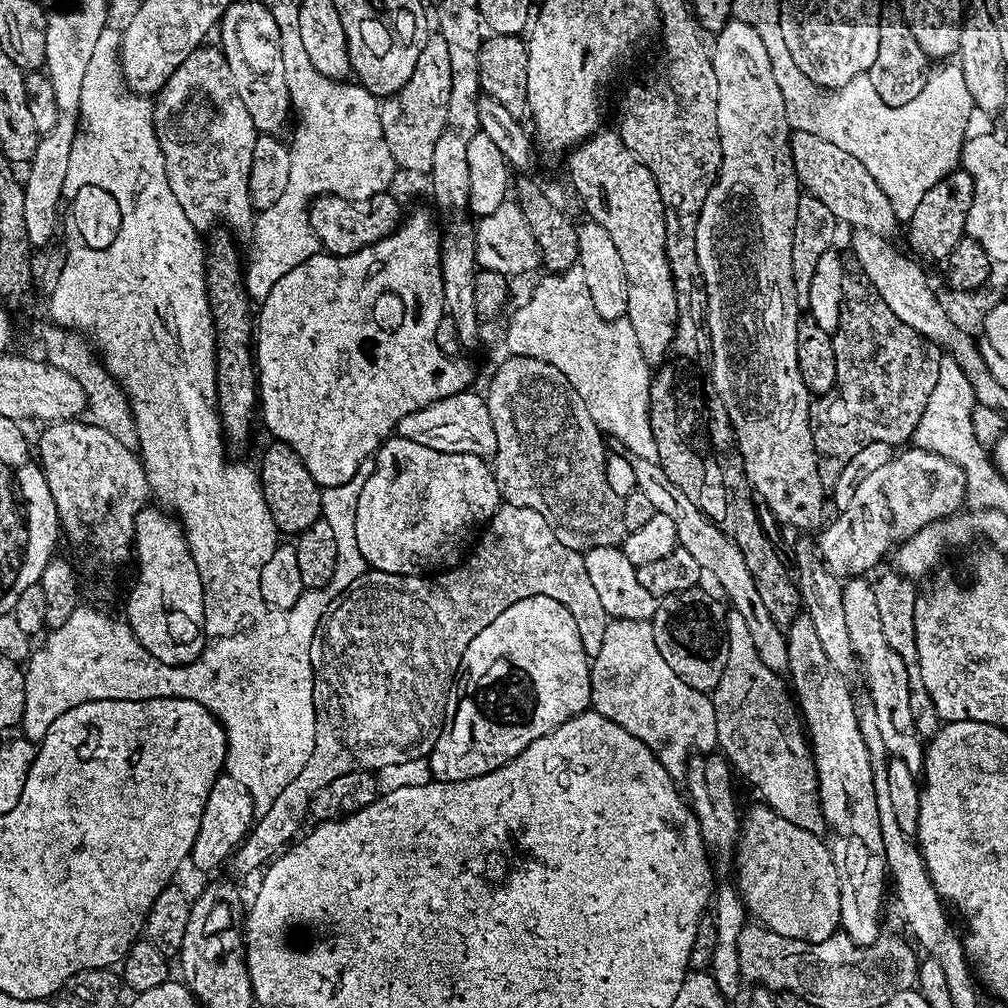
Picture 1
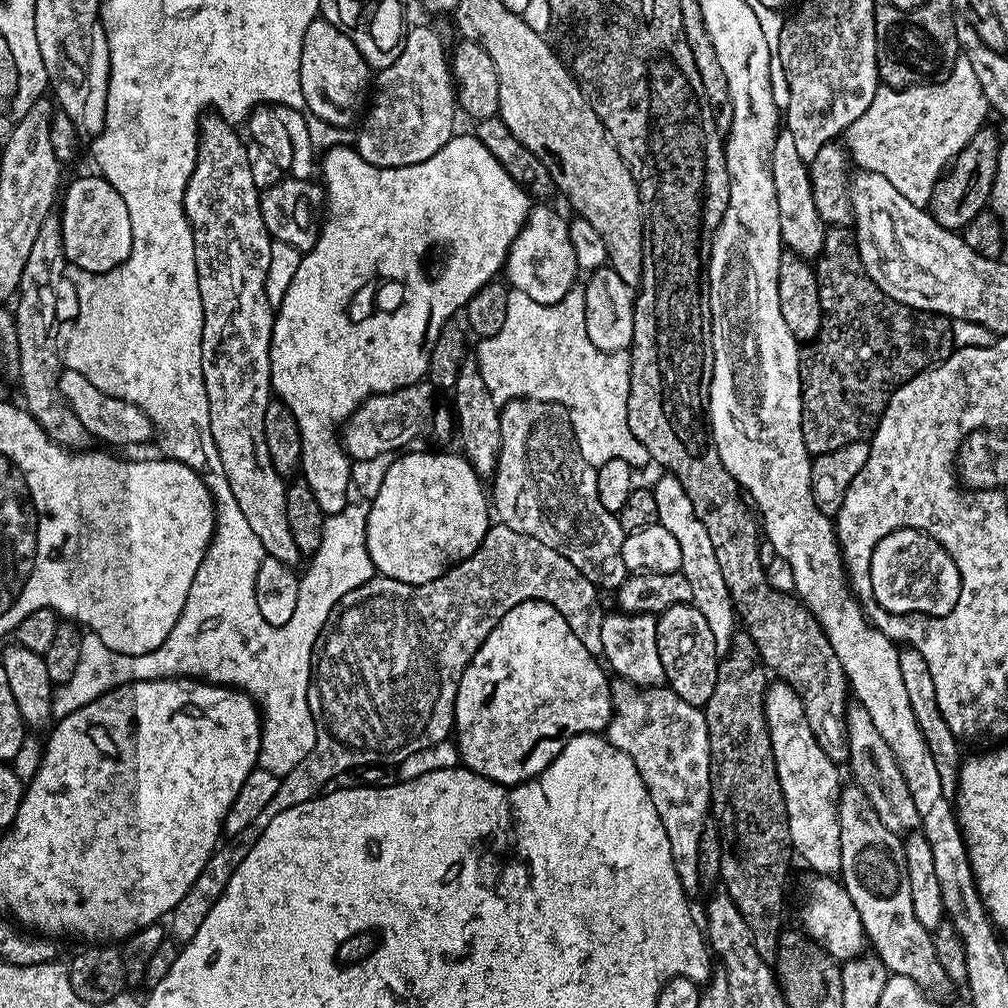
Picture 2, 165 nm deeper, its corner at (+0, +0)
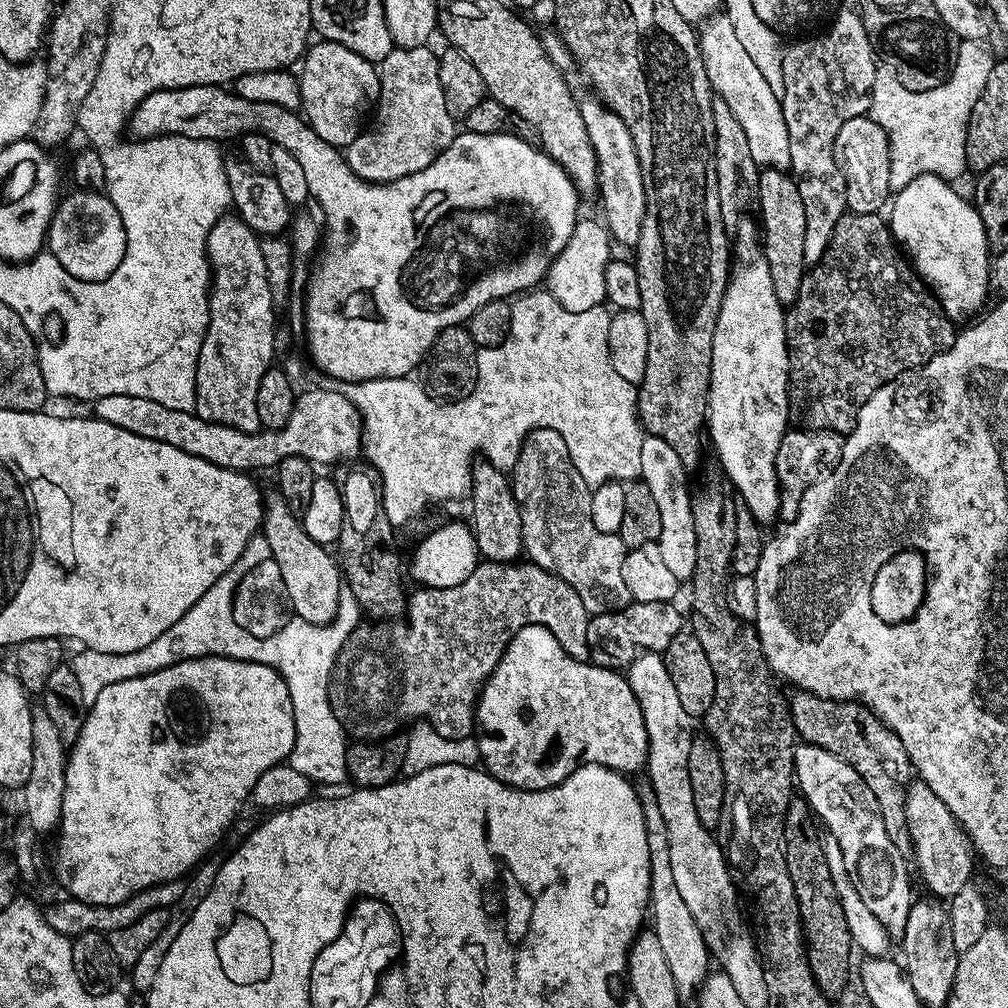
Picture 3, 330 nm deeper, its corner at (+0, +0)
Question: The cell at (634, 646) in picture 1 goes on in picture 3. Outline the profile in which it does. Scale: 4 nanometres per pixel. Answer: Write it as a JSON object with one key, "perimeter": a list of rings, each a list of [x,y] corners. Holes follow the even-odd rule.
{"perimeter":[[[647,782],[637,783],[635,789],[644,811],[644,825],[648,827],[650,894],[647,911],[650,913],[650,931],[658,938],[658,943],[662,946],[662,954],[666,954],[666,963],[670,966],[670,974],[674,974],[676,988],[682,994],[688,994],[688,991],[692,987],[693,991],[706,975],[704,931],[694,922],[694,914],[690,914],[690,909],[686,907],[686,902],[674,882],[674,874],[670,870],[670,846],[666,842],[666,824],[662,822],[662,813],[658,811],[654,790]]]}

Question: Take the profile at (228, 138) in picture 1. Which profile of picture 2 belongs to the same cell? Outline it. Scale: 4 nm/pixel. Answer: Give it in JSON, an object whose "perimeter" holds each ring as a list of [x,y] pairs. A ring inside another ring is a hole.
{"perimeter":[[[205,115],[198,124],[198,143],[196,146],[196,165],[194,166],[188,185],[184,190],[184,217],[188,220],[188,225],[192,227],[192,237],[194,238],[194,262],[196,263],[196,273],[198,274],[198,294],[202,298],[202,314],[204,315],[204,325],[202,326],[202,382],[206,386],[206,398],[208,399],[208,413],[210,414],[210,434],[214,434],[214,446],[218,446],[218,458],[222,458],[222,470],[230,482],[230,490],[234,494],[234,502],[238,502],[238,507],[242,509],[242,514],[246,514],[246,522],[254,529],[254,534],[258,534],[258,542],[262,542],[265,553],[283,564],[293,566],[301,563],[302,557],[298,546],[294,546],[294,534],[290,534],[290,522],[286,522],[286,480],[279,476],[277,465],[272,464],[271,456],[267,452],[266,437],[263,433],[263,418],[266,415],[266,408],[270,397],[273,395],[272,379],[270,378],[270,346],[272,345],[272,321],[274,310],[266,298],[266,274],[270,264],[270,250],[274,246],[273,241],[268,235],[266,226],[262,222],[260,213],[260,192],[257,189],[254,178],[250,178],[250,162],[248,161],[248,149],[236,137],[236,132],[220,116]]]}

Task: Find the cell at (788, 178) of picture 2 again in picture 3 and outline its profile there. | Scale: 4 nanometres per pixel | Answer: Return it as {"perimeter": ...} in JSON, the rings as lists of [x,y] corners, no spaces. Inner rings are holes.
{"perimeter":[[[727,14],[709,16],[699,25],[698,43],[702,62],[706,70],[708,86],[716,94],[728,94],[739,84],[744,84],[748,92],[752,92],[752,113],[738,115],[738,123],[746,134],[746,143],[750,145],[750,155],[761,169],[790,169],[790,136],[786,134],[786,118],[782,114],[780,96],[762,78],[758,66],[754,66],[754,58],[746,54],[742,42],[738,42],[738,34],[734,34],[734,26]]]}

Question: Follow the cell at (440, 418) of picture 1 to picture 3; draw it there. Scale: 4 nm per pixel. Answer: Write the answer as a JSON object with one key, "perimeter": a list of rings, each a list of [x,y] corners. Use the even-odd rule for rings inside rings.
{"perimeter":[[[324,388],[302,391],[295,397],[290,418],[280,429],[243,432],[232,426],[222,426],[203,420],[195,412],[169,410],[150,398],[134,398],[134,394],[106,394],[94,401],[95,419],[110,422],[110,426],[122,426],[138,438],[154,438],[154,442],[166,442],[166,446],[178,446],[194,458],[214,462],[214,466],[232,468],[235,472],[251,473],[252,468],[275,469],[281,460],[291,456],[306,458],[314,466],[340,464],[352,460],[362,452],[364,429],[360,411],[344,397],[343,391],[327,392]]]}

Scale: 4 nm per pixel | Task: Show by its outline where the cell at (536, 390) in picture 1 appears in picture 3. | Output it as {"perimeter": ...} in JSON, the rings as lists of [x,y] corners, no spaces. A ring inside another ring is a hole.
{"perimeter":[[[533,430],[524,437],[516,465],[510,469],[510,483],[520,507],[524,552],[531,563],[562,577],[576,591],[589,617],[633,603],[622,578],[626,551],[622,538],[594,528],[589,485],[574,470],[566,442],[558,433]]]}

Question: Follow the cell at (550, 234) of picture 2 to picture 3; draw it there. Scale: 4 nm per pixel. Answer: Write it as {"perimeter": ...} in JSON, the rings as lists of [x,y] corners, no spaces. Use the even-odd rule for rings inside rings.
{"perimeter":[[[577,219],[576,229],[574,234],[570,234],[567,246],[554,257],[548,268],[546,290],[563,308],[571,312],[601,307],[606,300],[604,274],[610,259],[610,233],[599,219],[596,220]]]}

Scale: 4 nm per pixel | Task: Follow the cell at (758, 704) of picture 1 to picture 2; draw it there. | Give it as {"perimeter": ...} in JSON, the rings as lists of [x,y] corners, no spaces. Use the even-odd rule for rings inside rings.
{"perimeter":[[[664,474],[657,484],[651,485],[654,503],[658,506],[658,523],[682,546],[682,566],[680,571],[690,582],[692,591],[691,603],[695,604],[702,614],[706,614],[706,622],[710,622],[710,630],[714,630],[717,645],[724,646],[731,641],[738,628],[738,613],[730,590],[726,586],[726,578],[722,574],[722,566],[718,566],[718,558],[714,552],[714,542],[710,542],[710,534],[706,526],[694,514],[694,506],[690,506],[690,498],[686,498],[686,490],[682,490],[682,482],[671,474]]]}

